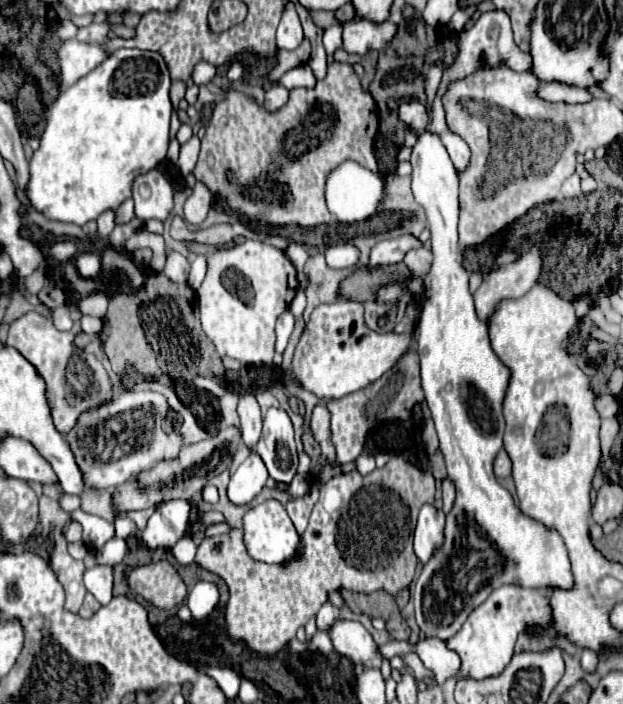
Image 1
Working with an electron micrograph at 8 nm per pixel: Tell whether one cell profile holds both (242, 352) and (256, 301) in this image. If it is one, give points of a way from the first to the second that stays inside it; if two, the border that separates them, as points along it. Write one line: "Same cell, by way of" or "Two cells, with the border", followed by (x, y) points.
Same cell, by way of (248, 327)

